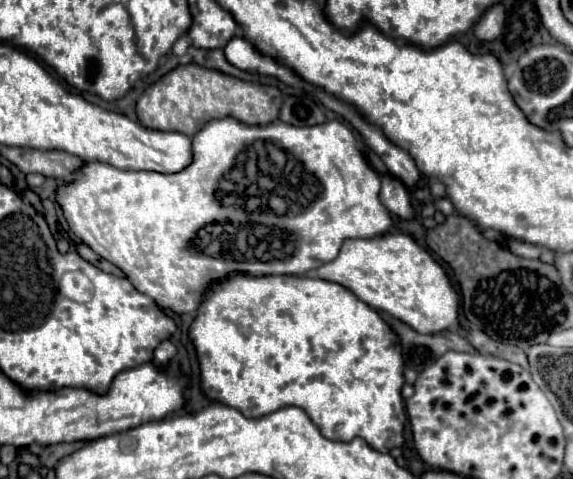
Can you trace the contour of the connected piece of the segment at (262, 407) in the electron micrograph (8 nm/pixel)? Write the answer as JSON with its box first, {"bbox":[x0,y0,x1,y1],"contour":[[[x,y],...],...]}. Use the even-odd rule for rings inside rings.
{"bbox":[189,273,405,453],"contour":[[[231,273],[231,277],[217,281],[211,289],[211,293],[205,297],[201,307],[197,309],[197,317],[189,329],[191,341],[197,349],[199,365],[201,365],[201,385],[207,397],[229,405],[237,411],[241,411],[245,417],[261,417],[267,413],[273,413],[281,407],[295,405],[301,407],[311,421],[321,429],[321,433],[327,439],[333,441],[351,441],[355,437],[365,439],[373,449],[387,453],[391,447],[403,445],[403,429],[405,429],[405,405],[401,397],[403,387],[403,361],[399,361],[399,349],[395,349],[395,337],[391,337],[391,329],[383,325],[383,319],[375,309],[371,309],[367,303],[359,301],[351,291],[343,289],[341,285],[327,283],[319,277],[289,277],[289,275],[269,275],[269,277],[247,277],[243,273]]]}

